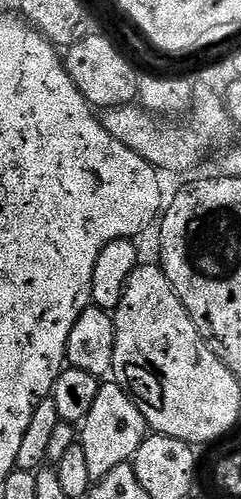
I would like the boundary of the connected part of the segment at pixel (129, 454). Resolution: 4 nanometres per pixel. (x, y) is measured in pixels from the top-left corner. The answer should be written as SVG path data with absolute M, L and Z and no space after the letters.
M105 381L97 391L97 396L92 396L89 411L83 417L85 423L79 427L79 446L83 455L87 457L87 473L90 480L96 481L107 477L115 465L130 462L136 455L139 445L147 437L147 424L143 413L135 405L129 393L116 383Z

